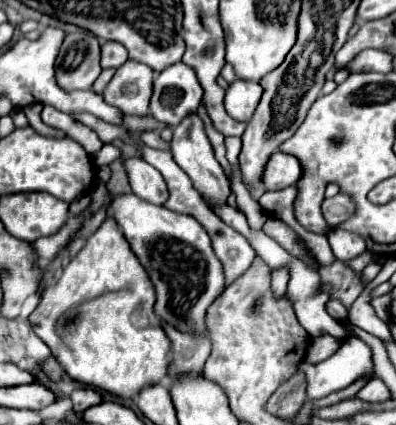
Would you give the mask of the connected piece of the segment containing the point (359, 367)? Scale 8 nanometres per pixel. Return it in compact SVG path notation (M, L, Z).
M350 337L332 357L316 365L302 363L300 371L306 373L308 399L322 399L330 393L346 389L358 379L374 377L372 349L364 341Z

